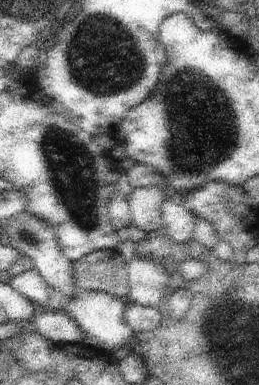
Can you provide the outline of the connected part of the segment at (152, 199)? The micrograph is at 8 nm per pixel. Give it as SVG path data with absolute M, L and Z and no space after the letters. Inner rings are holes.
M156 185L146 187L134 187L132 195L128 199L132 225L140 231L152 233L156 229L162 229L162 209L164 209L164 195L162 189Z

